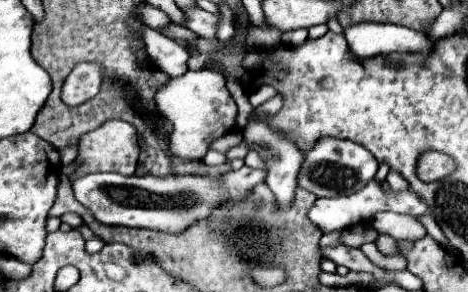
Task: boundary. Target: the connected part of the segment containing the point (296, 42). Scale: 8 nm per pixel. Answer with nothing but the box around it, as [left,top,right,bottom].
[281,30,307,48]

